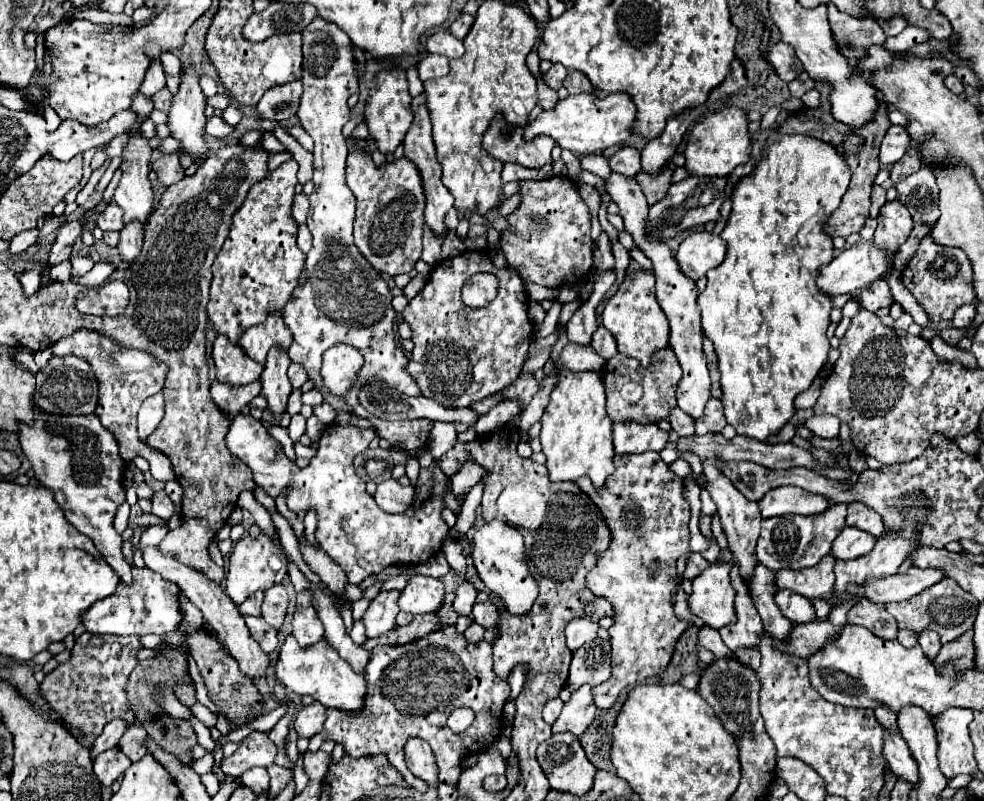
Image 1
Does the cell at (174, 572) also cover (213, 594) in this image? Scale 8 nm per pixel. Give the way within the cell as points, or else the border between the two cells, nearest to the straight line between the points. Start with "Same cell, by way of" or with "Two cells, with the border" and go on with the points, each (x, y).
Same cell, by way of (193, 581)

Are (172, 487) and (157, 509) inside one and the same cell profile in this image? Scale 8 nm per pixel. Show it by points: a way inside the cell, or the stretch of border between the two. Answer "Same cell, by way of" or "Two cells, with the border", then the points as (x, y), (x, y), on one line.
Two cells, with the border (164, 490), (166, 491), (166, 494), (168, 494), (168, 496), (170, 497), (170, 500), (172, 500), (172, 502), (174, 503), (175, 514)

